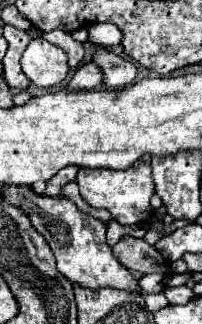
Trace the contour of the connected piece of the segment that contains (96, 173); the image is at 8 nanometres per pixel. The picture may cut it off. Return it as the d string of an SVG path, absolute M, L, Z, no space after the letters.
M147 157L139 163L131 165L125 171L109 171L109 169L79 169L77 185L81 197L97 209L107 209L115 221L121 225L145 225L151 219L149 199L155 193L155 185L151 179L151 167Z

